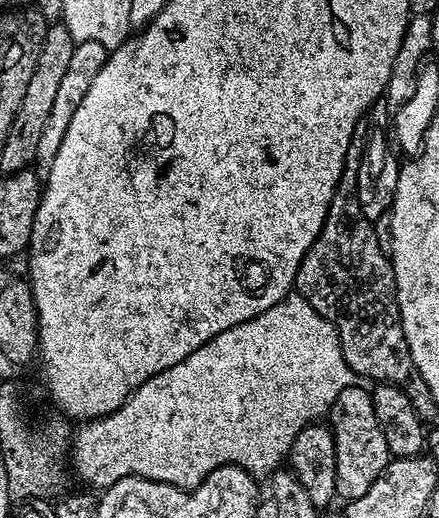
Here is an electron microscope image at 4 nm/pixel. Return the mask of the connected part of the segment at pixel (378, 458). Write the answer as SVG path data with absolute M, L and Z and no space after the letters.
M360 385L343 389L331 405L327 416L327 426L335 437L335 489L336 498L341 501L358 499L375 485L377 478L385 471L391 458L387 441L383 441L383 429L375 421L373 396Z

